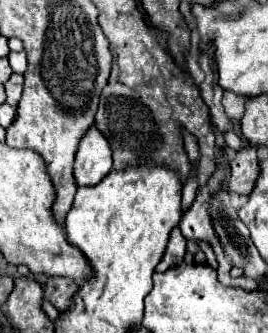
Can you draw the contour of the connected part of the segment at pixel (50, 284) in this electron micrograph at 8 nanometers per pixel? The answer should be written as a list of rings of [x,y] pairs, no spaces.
[[[49,277],[45,283],[45,299],[51,301],[61,313],[65,313],[79,291],[79,283],[69,277]]]

